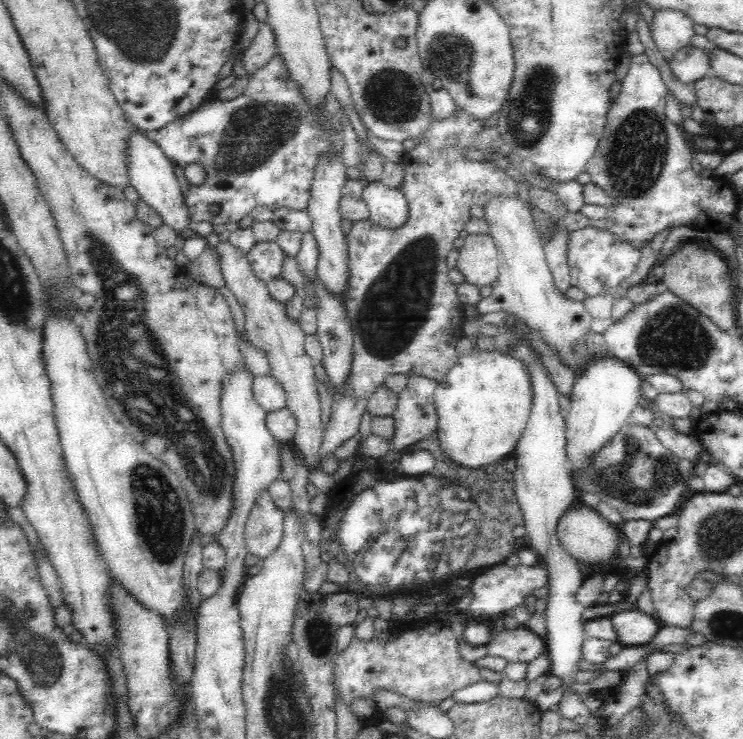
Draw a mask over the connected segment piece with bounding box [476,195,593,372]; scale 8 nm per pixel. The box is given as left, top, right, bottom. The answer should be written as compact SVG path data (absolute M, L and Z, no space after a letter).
M494 195L483 210L489 234L498 248L499 276L498 286L493 288L492 295L477 302L478 311L481 315L506 312L516 316L535 330L540 339L552 345L566 365L581 372L587 360L592 358L584 336L591 331L593 317L583 302L568 299L556 289L545 260L544 242L534 226L532 207L518 195Z

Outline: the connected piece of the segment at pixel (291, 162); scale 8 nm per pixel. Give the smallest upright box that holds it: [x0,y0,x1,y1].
[152,55,342,226]

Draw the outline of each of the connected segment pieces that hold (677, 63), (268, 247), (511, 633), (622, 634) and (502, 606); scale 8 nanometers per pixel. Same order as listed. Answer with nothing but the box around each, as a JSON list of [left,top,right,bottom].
[[669,45,711,84],[246,241,285,284],[486,625,545,663],[611,607,661,646],[467,558,548,620]]

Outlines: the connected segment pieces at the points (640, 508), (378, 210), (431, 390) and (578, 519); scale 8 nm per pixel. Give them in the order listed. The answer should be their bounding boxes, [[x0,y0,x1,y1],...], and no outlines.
[[573,422,695,521],[361,181,409,228],[390,375,437,450],[556,501,621,564]]

